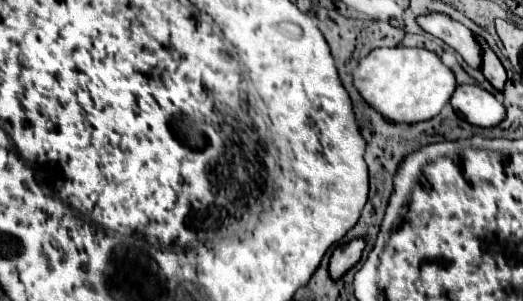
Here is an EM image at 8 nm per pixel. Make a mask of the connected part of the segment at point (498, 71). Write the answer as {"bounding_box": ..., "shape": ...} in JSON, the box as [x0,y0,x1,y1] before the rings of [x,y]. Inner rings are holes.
{"bounding_box":[476,37,506,93],"shape":[[[476,37],[476,39],[480,41],[480,45],[484,45],[484,65],[482,65],[482,73],[492,83],[492,87],[498,93],[502,93],[504,83],[506,83],[506,71],[504,71],[500,59],[494,55],[494,51],[486,45],[486,41],[482,37]]]}

